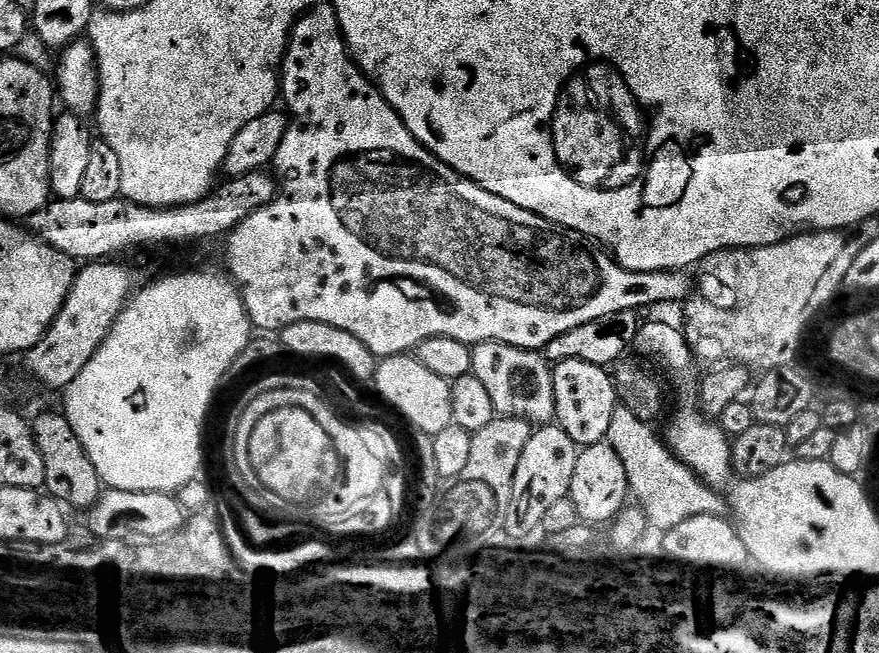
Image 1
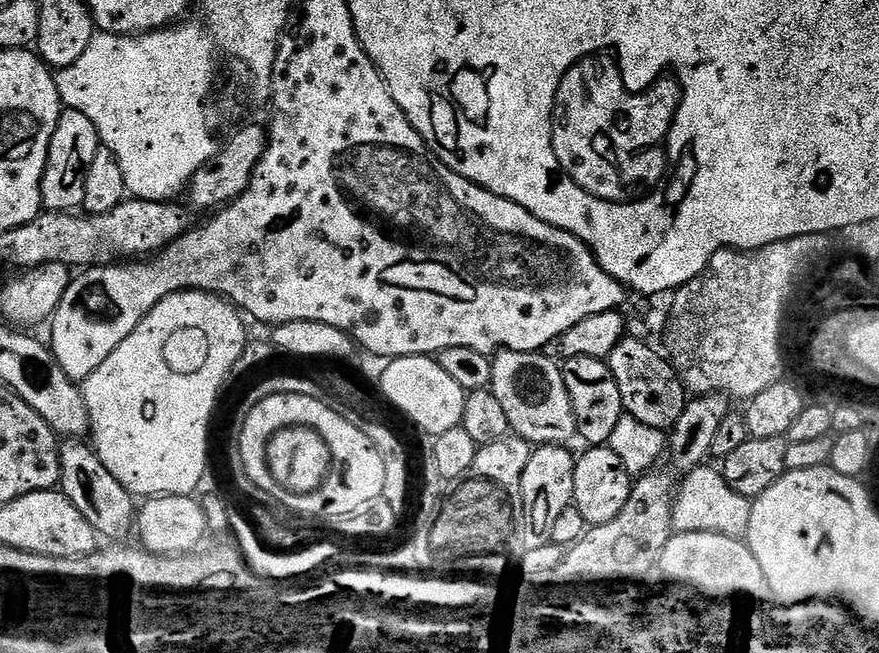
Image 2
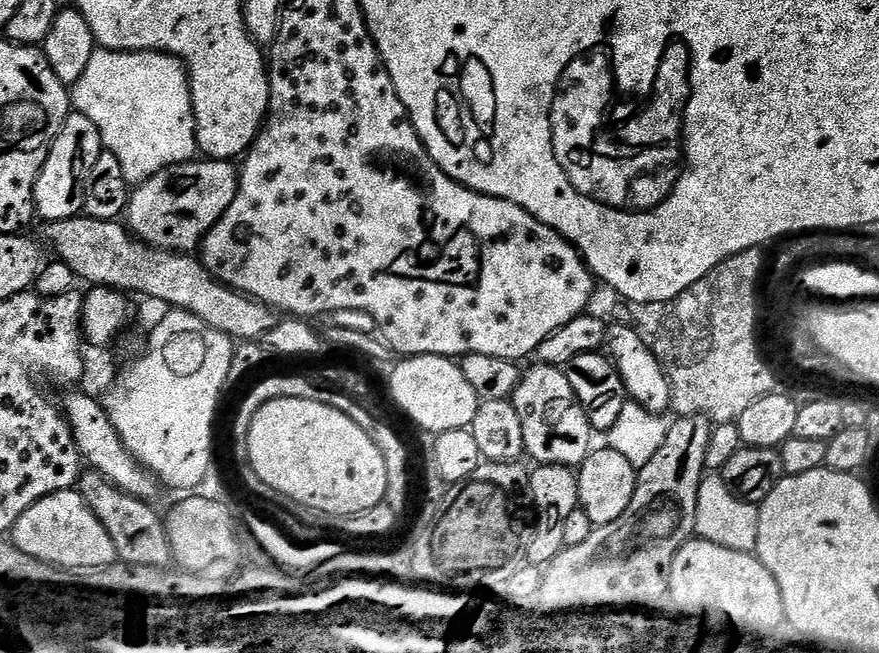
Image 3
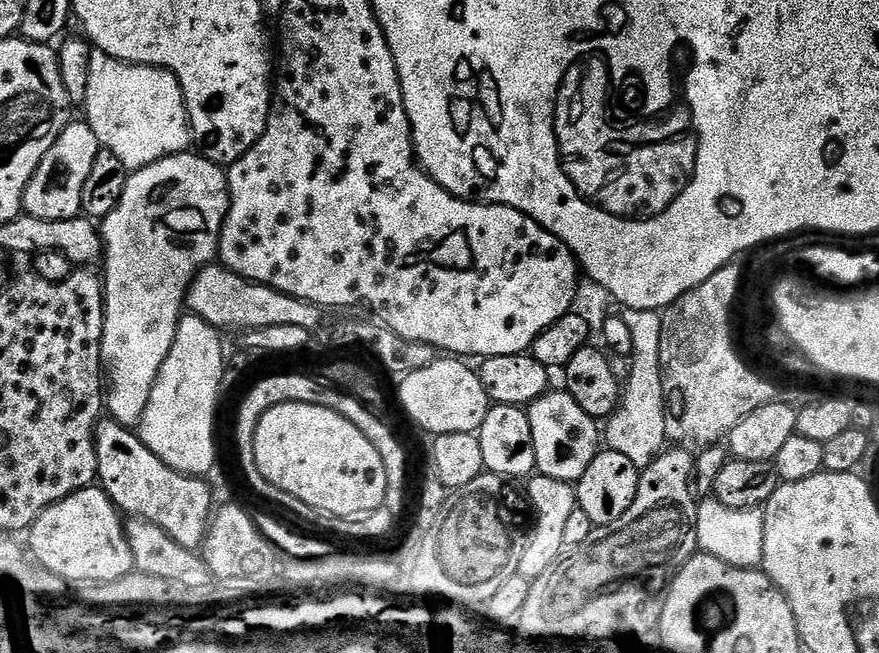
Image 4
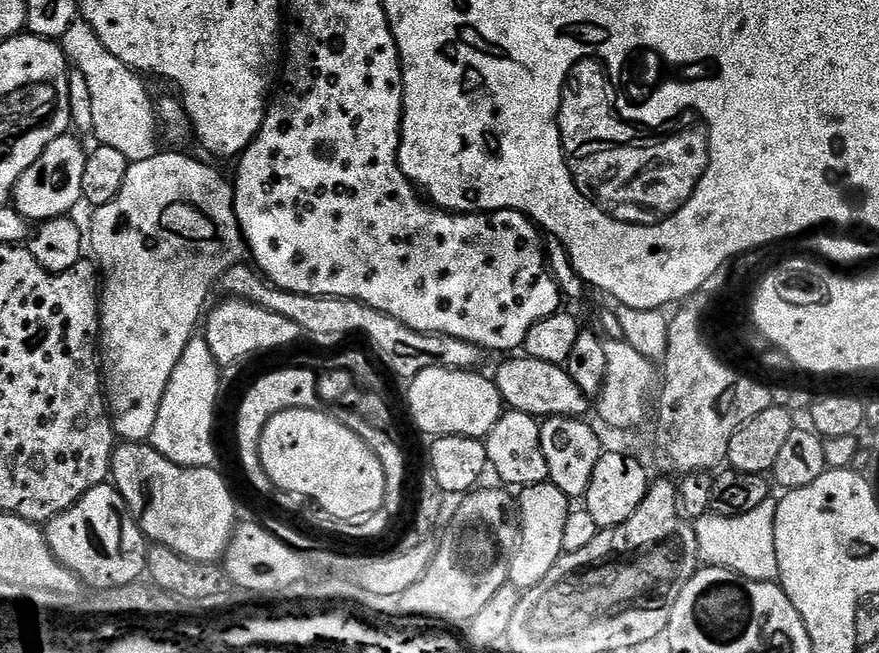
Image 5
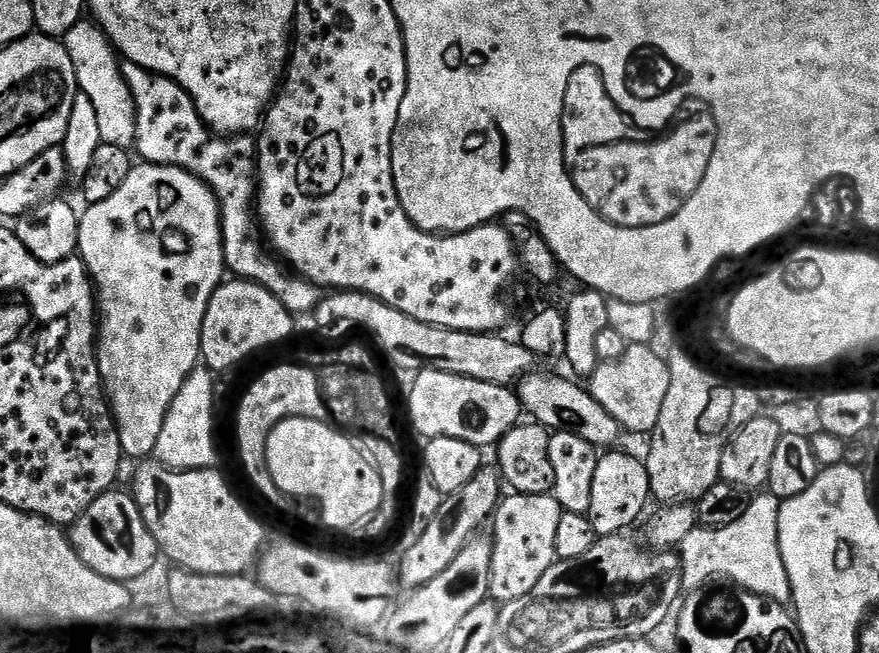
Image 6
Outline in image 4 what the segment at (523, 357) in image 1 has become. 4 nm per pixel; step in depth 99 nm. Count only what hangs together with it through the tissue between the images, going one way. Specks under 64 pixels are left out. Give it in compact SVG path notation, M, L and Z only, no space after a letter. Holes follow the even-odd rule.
M566 390L545 392L533 404L527 405L526 411L530 418L530 434L534 434L536 472L541 476L559 480L580 481L586 466L590 466L590 462L594 462L597 452L602 448L602 432L599 427L596 429L597 421L590 414L586 414L586 410L582 410L582 406L578 406L578 402L574 402L574 398Z

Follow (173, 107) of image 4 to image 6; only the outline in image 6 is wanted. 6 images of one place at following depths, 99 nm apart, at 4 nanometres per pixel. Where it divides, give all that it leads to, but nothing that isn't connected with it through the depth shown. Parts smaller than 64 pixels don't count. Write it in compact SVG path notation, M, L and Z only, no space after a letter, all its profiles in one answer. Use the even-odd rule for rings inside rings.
M82 18L62 38L70 62L74 62L76 87L90 98L98 114L98 127L102 133L102 144L131 149L136 143L136 103L128 89L128 83L120 74L121 61L104 29L91 19Z

